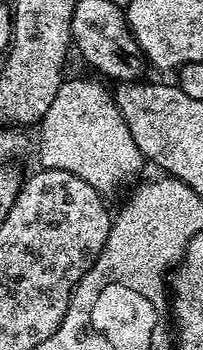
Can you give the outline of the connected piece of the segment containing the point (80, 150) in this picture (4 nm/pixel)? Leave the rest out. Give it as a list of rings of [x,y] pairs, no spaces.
[[[71,78],[61,82],[58,96],[54,96],[54,104],[50,104],[39,123],[39,165],[45,170],[74,172],[74,176],[82,176],[82,180],[86,180],[86,184],[90,184],[99,194],[108,196],[111,190],[118,189],[139,172],[142,155],[138,144],[134,144],[134,136],[130,136],[130,128],[126,128],[126,120],[122,120],[118,112],[113,91],[88,78]]]

